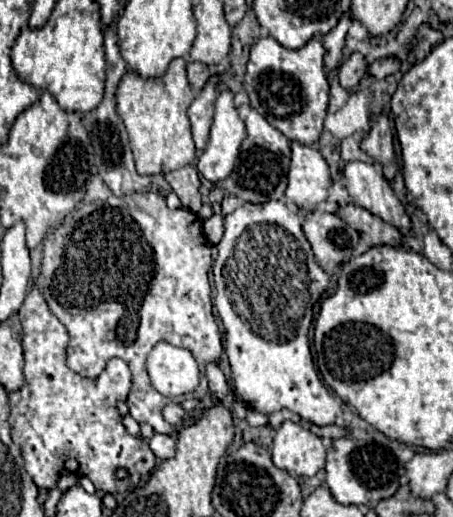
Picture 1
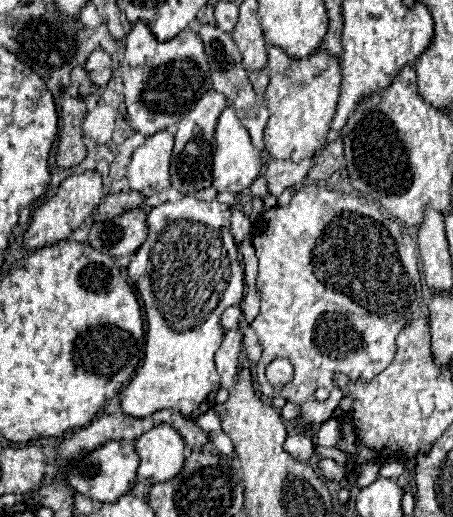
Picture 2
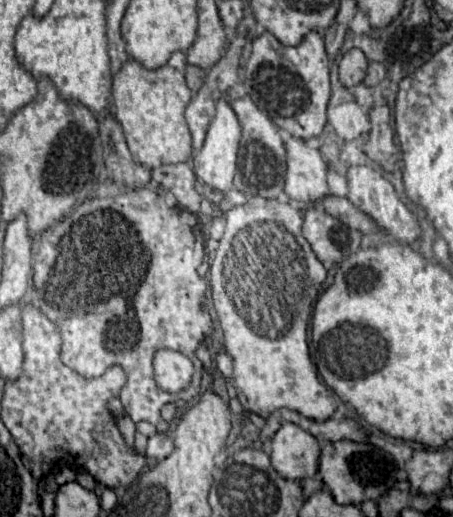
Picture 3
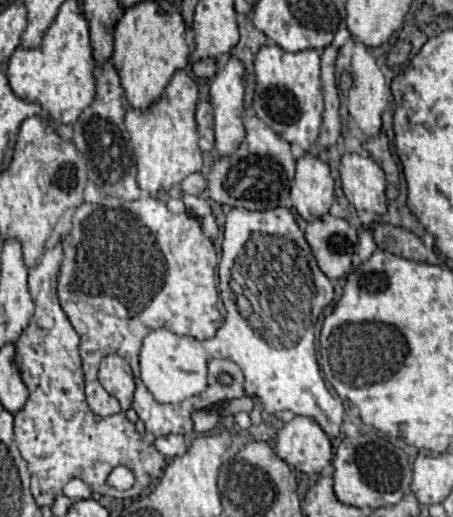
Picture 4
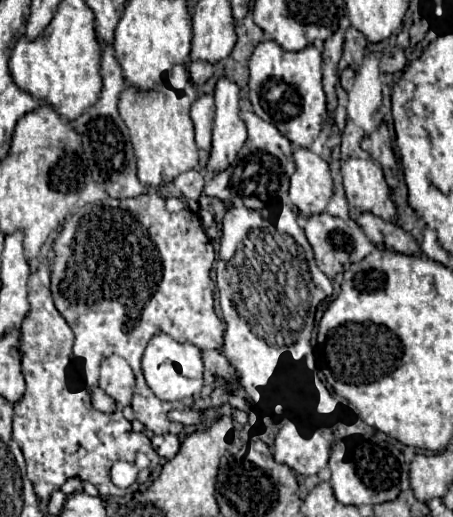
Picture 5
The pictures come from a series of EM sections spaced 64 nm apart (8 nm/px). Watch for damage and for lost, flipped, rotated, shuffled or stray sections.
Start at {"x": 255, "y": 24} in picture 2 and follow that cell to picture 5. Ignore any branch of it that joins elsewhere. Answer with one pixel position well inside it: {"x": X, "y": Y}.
{"x": 213, "y": 29}

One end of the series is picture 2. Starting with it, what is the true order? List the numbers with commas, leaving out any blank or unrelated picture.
2, 3, 1, 5, 4

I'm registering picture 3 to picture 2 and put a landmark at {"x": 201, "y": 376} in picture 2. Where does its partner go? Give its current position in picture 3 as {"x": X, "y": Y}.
{"x": 251, "y": 376}

